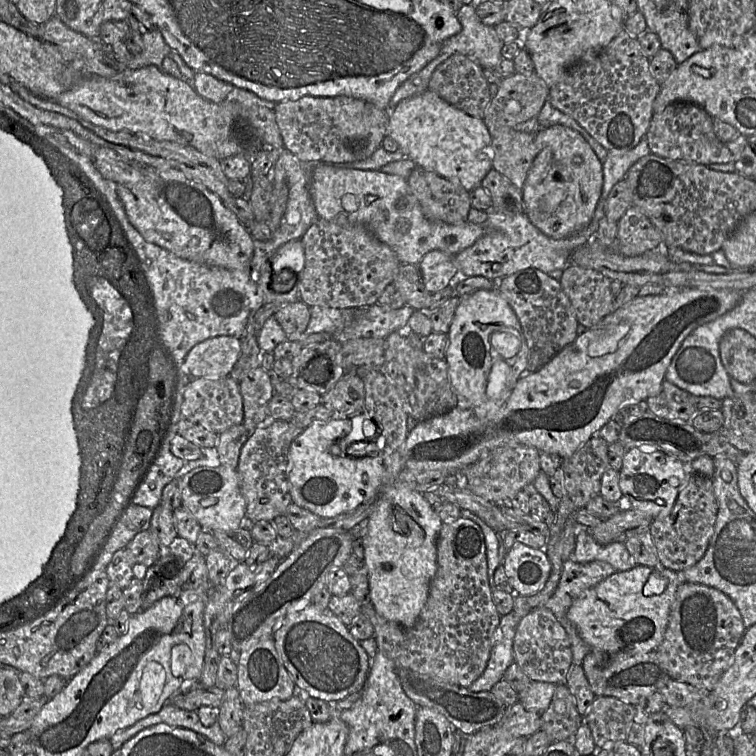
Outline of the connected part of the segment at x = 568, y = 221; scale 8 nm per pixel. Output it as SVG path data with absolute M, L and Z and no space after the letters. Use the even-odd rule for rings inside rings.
M560 124L540 128L535 145L538 153L521 189L525 213L543 233L563 239L592 221L603 187L602 162L579 132Z

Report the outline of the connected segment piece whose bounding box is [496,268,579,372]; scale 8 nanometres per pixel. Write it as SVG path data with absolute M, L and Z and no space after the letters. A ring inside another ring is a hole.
M528 268L496 281L496 289L516 313L528 346L528 372L535 372L548 363L558 352L573 342L578 320L568 295L560 281L536 268Z

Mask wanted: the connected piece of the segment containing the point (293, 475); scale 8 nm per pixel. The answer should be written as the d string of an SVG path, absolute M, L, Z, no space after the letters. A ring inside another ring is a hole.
M365 402L361 409L352 412L352 418L314 421L292 441L289 450L289 490L292 502L321 518L333 518L350 512L364 503L373 503L373 509L366 522L359 528L360 537L363 538L364 563L368 570L371 603L381 617L403 627L413 627L427 601L430 584L437 570L437 540L443 523L422 493L399 484L397 480L394 485L384 485L385 469L379 448L372 452L374 456L346 455L352 443L374 439L379 434L379 423L370 416L365 408ZM335 443L344 451L344 453L340 451L339 456L330 453L330 447Z

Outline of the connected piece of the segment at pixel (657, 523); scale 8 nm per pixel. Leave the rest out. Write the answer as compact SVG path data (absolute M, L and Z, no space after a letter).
M691 473L686 486L679 492L673 508L665 515L653 519L649 532L656 547L659 565L673 571L683 571L702 559L714 531L718 504L711 478Z

